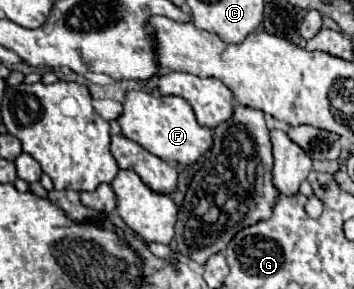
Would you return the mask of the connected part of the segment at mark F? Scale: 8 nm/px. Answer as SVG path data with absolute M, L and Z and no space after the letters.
M128 92L118 124L126 138L138 142L150 154L166 162L176 160L178 164L192 166L212 146L212 130L206 126L198 126L194 110L190 110L190 104L182 96L152 96L146 92Z

